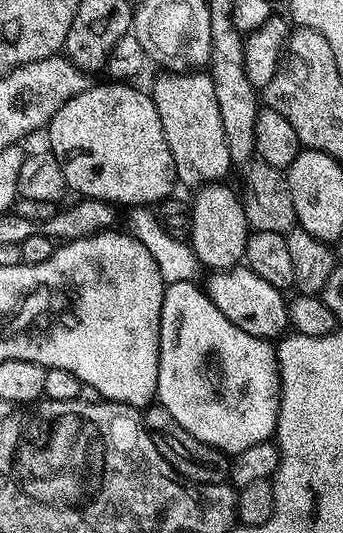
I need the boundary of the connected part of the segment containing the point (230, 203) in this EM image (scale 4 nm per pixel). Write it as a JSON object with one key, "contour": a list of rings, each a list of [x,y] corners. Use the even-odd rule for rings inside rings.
{"contour":[[[221,182],[216,185],[205,185],[200,191],[195,193],[196,201],[191,201],[192,208],[192,232],[190,235],[190,245],[194,254],[200,260],[201,265],[208,270],[227,270],[235,268],[244,259],[246,242],[250,235],[244,201],[232,188],[227,188],[227,183]]]}

